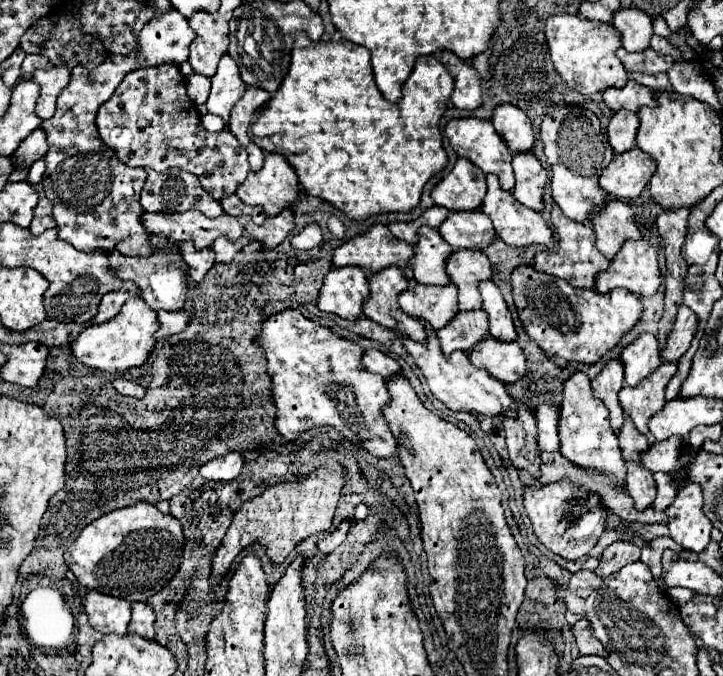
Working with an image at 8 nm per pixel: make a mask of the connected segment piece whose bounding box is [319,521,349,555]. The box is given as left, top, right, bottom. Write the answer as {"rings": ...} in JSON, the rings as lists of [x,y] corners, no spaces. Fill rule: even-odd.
{"rings":[[[343,521],[337,529],[333,529],[331,533],[327,533],[327,535],[321,537],[321,541],[319,541],[319,551],[325,553],[325,555],[331,553],[335,547],[339,547],[339,545],[345,541],[347,531],[349,531],[349,521]]]}

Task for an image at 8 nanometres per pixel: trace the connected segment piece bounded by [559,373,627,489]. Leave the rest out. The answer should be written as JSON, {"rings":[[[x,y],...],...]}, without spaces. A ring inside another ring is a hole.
{"rings":[[[575,373],[563,389],[563,403],[561,403],[561,417],[559,417],[559,437],[561,437],[561,455],[575,465],[591,471],[599,471],[609,475],[609,481],[625,489],[627,467],[621,457],[619,441],[613,429],[609,427],[609,411],[591,395],[589,377],[585,373]]]}

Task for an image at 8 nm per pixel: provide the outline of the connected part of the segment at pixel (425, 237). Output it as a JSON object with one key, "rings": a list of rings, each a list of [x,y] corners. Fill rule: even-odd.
{"rings":[[[421,227],[419,243],[413,247],[417,249],[417,257],[413,257],[413,273],[415,281],[423,285],[449,285],[451,279],[445,273],[445,263],[453,253],[453,247],[441,239],[437,229]]]}

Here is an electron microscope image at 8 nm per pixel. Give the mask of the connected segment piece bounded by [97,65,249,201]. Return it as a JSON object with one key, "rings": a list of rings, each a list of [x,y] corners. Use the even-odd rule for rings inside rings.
{"rings":[[[175,65],[137,69],[137,71],[129,73],[123,79],[123,83],[115,89],[113,97],[105,105],[101,105],[101,109],[97,113],[97,127],[99,127],[101,139],[117,153],[121,163],[125,163],[129,167],[145,167],[145,169],[157,169],[157,171],[167,171],[173,167],[185,169],[199,177],[201,187],[215,201],[221,201],[223,197],[233,195],[237,191],[237,187],[249,175],[247,153],[229,131],[221,131],[221,133],[205,131],[201,125],[199,111],[193,107],[195,107],[195,103],[189,99],[183,75]]]}

